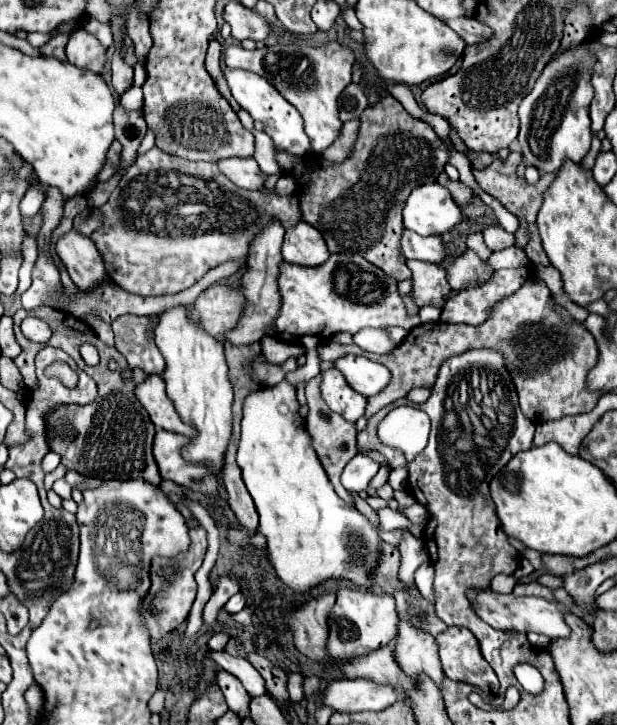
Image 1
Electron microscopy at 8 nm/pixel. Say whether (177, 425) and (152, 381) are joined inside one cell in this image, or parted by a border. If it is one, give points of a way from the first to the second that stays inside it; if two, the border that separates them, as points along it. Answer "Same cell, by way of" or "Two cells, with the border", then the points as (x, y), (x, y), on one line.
Same cell, by way of (156, 407)

